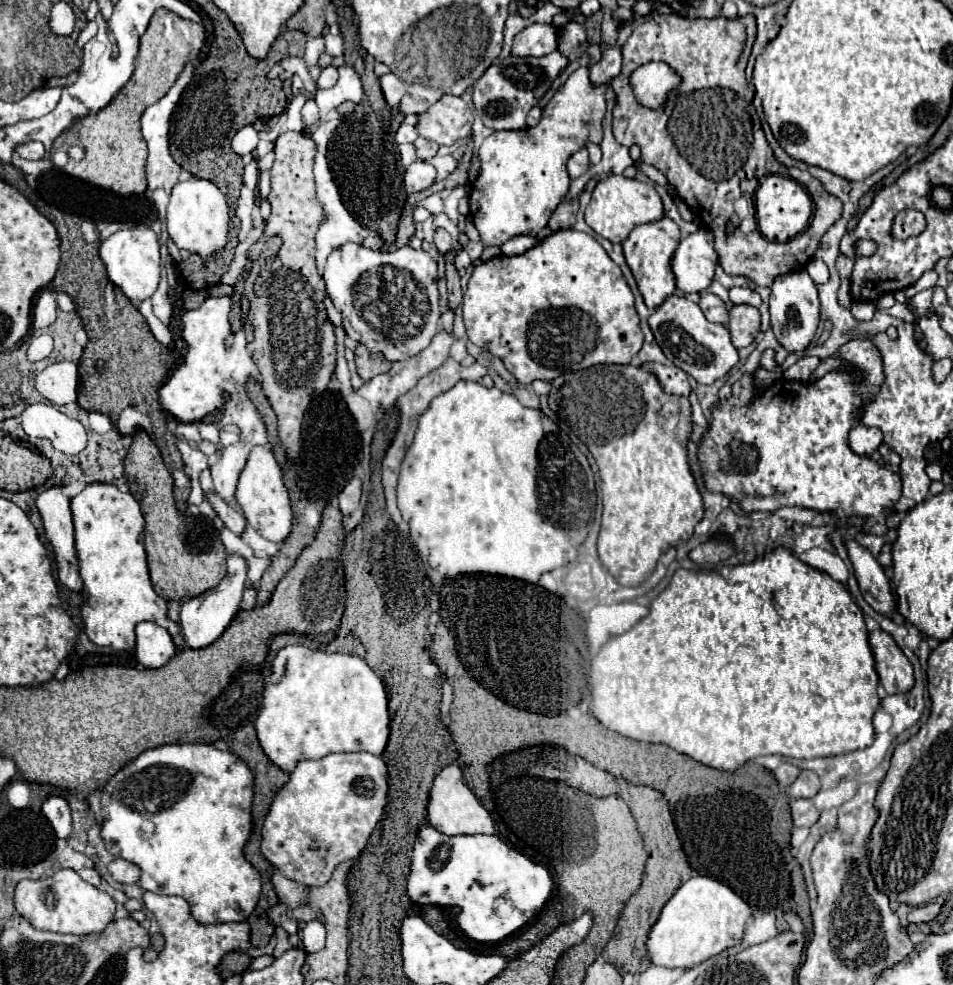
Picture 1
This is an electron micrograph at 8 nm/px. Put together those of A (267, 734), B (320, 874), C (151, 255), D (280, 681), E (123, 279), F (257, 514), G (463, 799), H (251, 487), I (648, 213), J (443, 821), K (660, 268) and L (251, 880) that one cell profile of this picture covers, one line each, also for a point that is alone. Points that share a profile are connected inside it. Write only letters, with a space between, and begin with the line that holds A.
A D
B
C E
F H
G J
I
K
L

